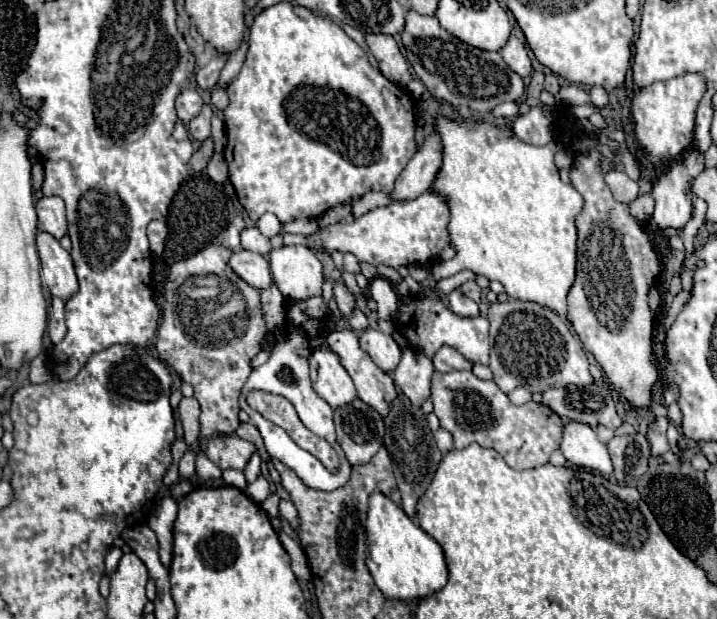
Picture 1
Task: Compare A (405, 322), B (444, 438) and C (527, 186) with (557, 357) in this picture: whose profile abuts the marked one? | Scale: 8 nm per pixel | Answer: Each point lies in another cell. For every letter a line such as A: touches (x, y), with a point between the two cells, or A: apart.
A: touches (488, 339)
B: apart
C: touches (539, 304)

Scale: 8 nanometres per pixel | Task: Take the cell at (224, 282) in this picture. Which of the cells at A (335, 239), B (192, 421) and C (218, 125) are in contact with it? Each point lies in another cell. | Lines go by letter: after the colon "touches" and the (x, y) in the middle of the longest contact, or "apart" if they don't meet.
A: apart
B: touches (199, 417)
C: apart

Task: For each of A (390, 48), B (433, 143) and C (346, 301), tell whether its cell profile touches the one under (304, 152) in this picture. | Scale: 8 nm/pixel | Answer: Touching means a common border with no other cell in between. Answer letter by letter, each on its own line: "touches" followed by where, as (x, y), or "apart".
A: touches (390, 80)
B: touches (401, 171)
C: apart

